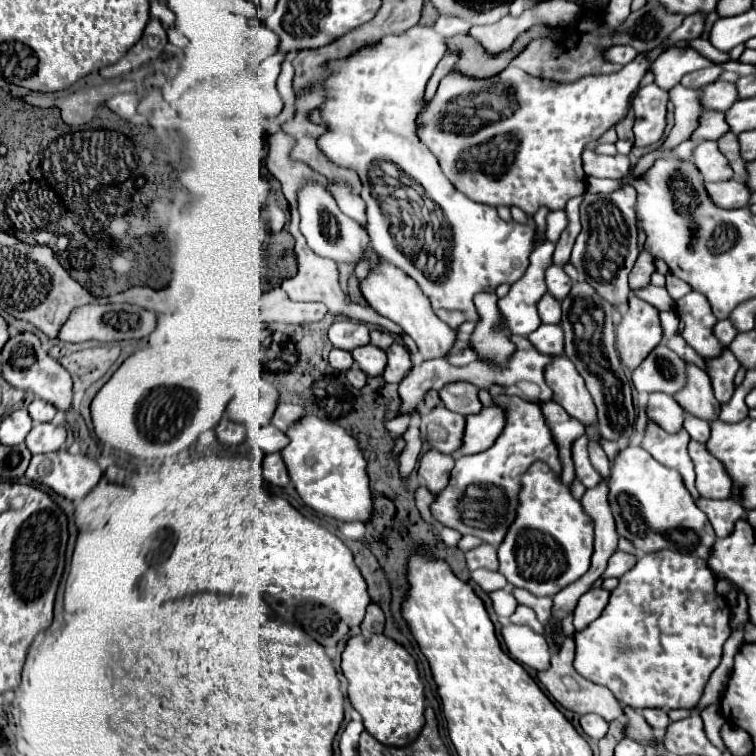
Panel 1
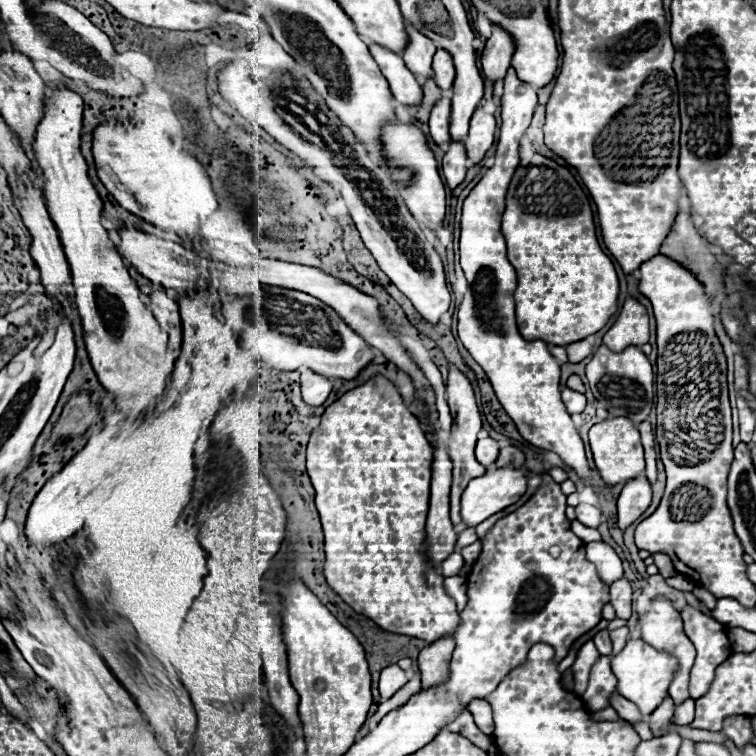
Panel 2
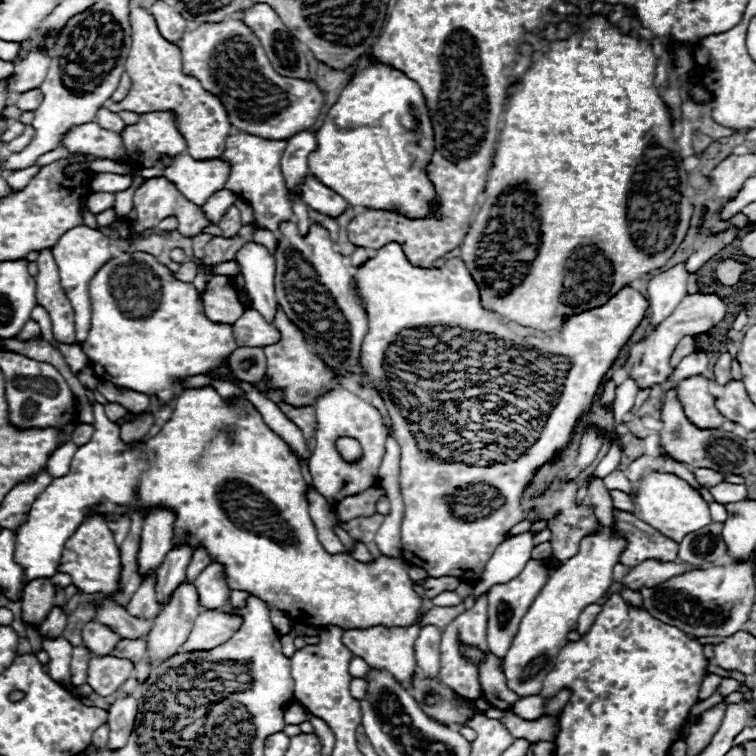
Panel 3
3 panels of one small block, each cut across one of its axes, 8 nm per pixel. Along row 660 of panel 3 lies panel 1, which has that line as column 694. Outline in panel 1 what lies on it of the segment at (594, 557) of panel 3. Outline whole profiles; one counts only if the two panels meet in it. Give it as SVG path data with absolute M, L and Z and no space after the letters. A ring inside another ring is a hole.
M630 444L614 458L608 488L608 502L616 520L616 530L620 536L628 538L636 546L638 554L668 548L706 560L716 534L706 514L702 514L698 506L688 506L696 502L692 500L682 482L682 476L676 470L670 470L656 462L642 446Z

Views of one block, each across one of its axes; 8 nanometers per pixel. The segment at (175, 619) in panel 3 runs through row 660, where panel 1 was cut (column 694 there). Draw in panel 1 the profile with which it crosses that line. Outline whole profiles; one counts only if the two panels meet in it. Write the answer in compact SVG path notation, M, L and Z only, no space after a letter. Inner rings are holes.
M712 140L700 142L694 150L694 164L698 166L706 182L718 182L718 180L732 178L732 168L726 156L722 156L718 142L712 142Z

